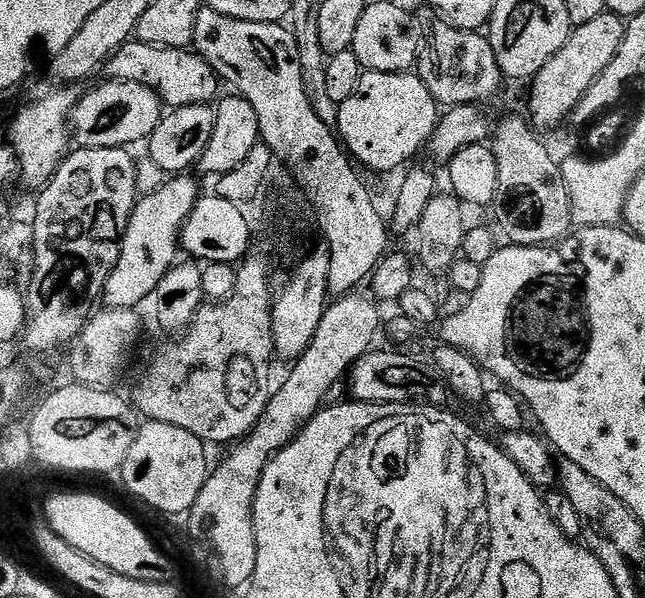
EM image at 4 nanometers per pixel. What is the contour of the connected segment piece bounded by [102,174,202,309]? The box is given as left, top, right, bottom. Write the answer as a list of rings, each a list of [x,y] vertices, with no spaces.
[[[180,174],[165,179],[156,191],[137,199],[136,208],[130,214],[130,222],[120,239],[120,257],[104,287],[102,300],[109,309],[135,309],[143,300],[145,303],[158,282],[162,282],[172,265],[177,263],[176,248],[178,252],[181,247],[180,231],[202,195],[202,189],[190,177]]]

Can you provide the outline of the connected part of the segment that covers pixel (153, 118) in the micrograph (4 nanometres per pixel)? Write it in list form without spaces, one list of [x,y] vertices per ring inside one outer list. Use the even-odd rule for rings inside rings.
[[[109,79],[107,83],[81,95],[72,111],[71,139],[82,148],[128,148],[139,140],[140,143],[147,141],[154,134],[162,115],[160,93],[138,82]]]

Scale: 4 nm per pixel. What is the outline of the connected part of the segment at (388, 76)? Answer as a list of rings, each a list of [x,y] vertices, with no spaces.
[[[365,71],[364,77],[358,82],[358,90],[354,90],[354,94],[350,94],[350,98],[346,98],[346,102],[339,105],[336,128],[343,147],[357,165],[365,164],[372,172],[392,172],[395,168],[403,169],[409,163],[407,160],[419,148],[421,151],[427,145],[436,128],[437,119],[436,99],[432,97],[430,90],[426,90],[426,86],[420,81],[419,76],[411,71]]]

